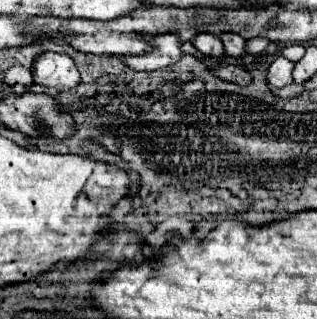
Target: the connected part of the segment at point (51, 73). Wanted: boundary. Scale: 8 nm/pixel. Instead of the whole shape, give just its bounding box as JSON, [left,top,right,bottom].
[32,53,80,91]

